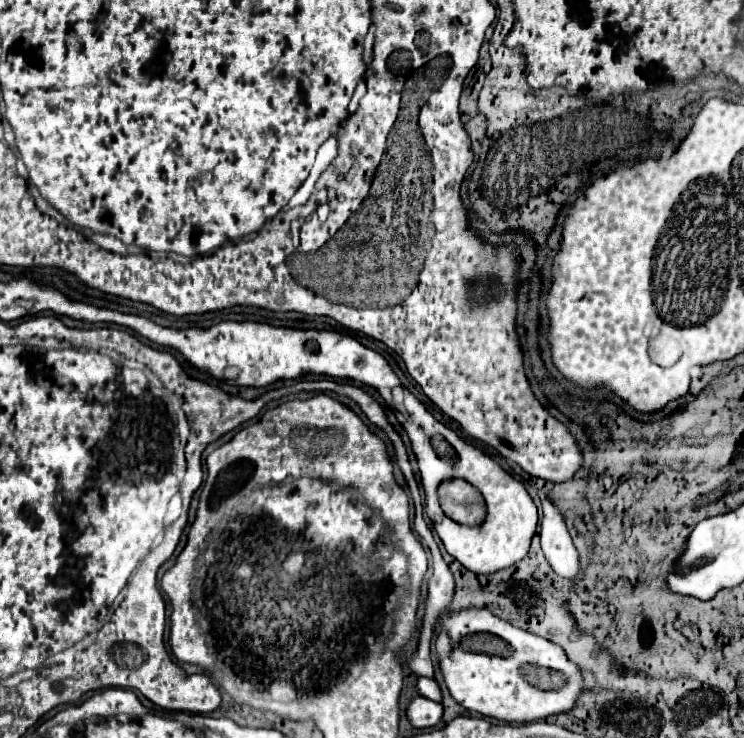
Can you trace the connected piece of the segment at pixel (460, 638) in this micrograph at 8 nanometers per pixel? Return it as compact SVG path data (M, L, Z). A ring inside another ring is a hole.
M464 608L446 612L438 620L436 660L452 698L466 710L502 722L534 722L570 710L582 692L580 668L570 662L560 646L524 632L494 616L488 608ZM474 634L498 636L510 646L510 656L470 652L468 638Z

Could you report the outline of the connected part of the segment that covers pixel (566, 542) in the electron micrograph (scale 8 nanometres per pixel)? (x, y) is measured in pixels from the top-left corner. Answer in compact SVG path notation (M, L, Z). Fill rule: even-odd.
M536 490L536 492L542 502L540 538L542 538L544 556L556 574L560 574L564 578L574 578L580 572L578 552L572 544L564 518L562 518L560 510L552 504L552 500L546 496L544 490Z

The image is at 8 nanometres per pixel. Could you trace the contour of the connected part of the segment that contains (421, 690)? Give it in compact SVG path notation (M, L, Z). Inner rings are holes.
M418 678L416 690L418 690L418 696L422 696L422 698L434 700L434 702L440 702L442 700L440 688L438 688L438 684L436 684L434 678Z

